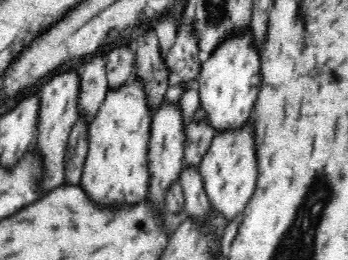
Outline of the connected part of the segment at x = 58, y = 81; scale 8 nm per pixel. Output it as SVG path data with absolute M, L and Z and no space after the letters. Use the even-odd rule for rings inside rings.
M69 69L49 77L37 91L39 111L38 129L34 145L43 158L44 173L40 189L43 195L57 185L63 185L65 177L65 149L68 148L69 134L78 119L78 97L80 96L80 71Z

